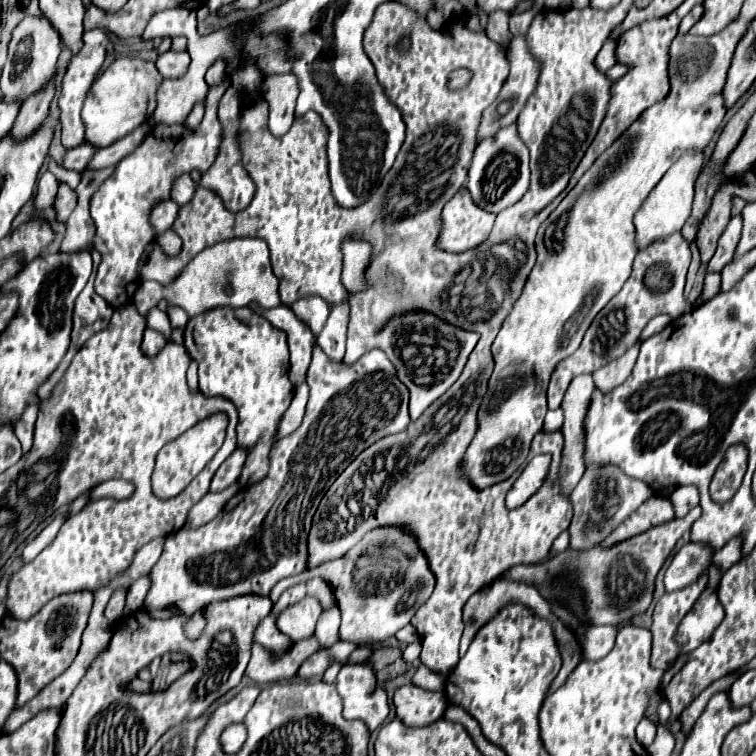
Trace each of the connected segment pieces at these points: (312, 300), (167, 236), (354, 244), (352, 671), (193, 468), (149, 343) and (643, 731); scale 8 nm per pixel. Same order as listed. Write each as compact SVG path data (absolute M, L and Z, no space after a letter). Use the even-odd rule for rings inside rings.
M318 296L296 300L290 308L314 332L314 336L320 334L320 330L324 328L324 322L328 320L328 314L330 314L328 304L322 298L318 298Z
M172 230L167 231L157 236L156 242L162 246L166 255L178 255L181 250L182 240L176 233L169 232Z
M360 238L346 240L344 256L346 256L346 264L344 264L344 272L342 272L344 286L352 288L352 290L362 290L366 286L364 272L366 272L366 266L370 264L368 242L364 242Z
M370 662L346 664L340 668L338 694L344 700L344 718L362 720L370 730L376 730L388 716L388 696L378 686L376 672Z
M217 413L204 420L200 420L196 426L192 426L188 432L178 436L174 442L168 442L156 458L156 468L152 474L152 488L158 498L174 498L178 496L188 482L210 462L214 454L220 449L228 425L228 418L223 413Z
M146 328L144 330L144 340L142 340L142 350L144 354L158 354L158 350L162 350L166 346L166 338L162 332Z
M644 720L644 722L638 724L638 728L636 728L636 738L638 738L638 742L640 742L642 746L648 748L648 746L654 742L654 736L656 736L656 724L654 724L654 722Z

